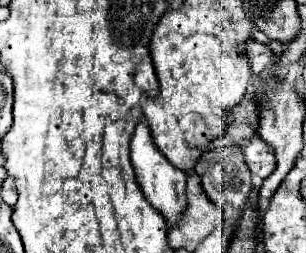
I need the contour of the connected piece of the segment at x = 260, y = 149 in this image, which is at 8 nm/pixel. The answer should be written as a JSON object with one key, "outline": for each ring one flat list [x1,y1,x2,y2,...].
{"outline":[[256,136,250,144,246,144,242,148,242,154,246,158,246,164,252,172,252,176,258,178,258,180,266,180,276,168,274,150,260,136]]}

